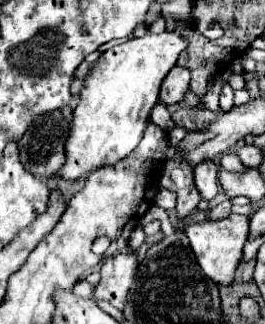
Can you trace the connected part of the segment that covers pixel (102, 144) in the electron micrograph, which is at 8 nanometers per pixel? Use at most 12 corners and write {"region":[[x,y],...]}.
{"region":[[146,34],[90,64],[58,178],[138,146],[184,48]]}

